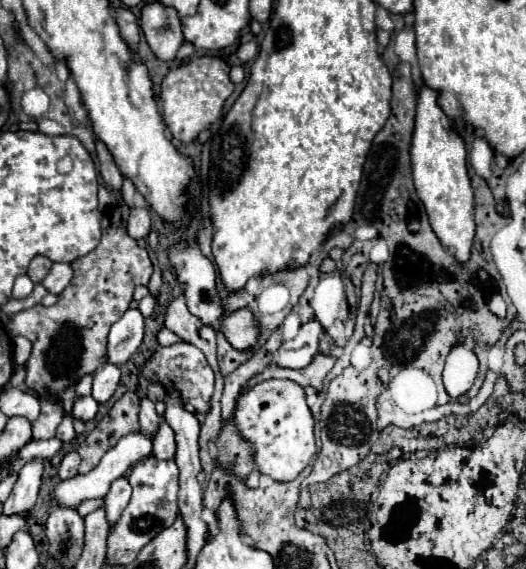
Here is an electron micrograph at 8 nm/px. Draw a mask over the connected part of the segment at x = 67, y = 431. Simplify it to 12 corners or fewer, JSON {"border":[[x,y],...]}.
{"border":[[63,417],[57,427],[57,439],[69,443],[75,437],[73,421]]}

